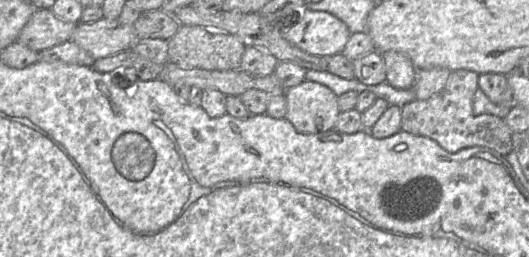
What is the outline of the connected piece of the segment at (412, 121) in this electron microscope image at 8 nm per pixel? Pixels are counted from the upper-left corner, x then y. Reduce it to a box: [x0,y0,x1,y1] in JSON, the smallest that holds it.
[401,69,513,155]

